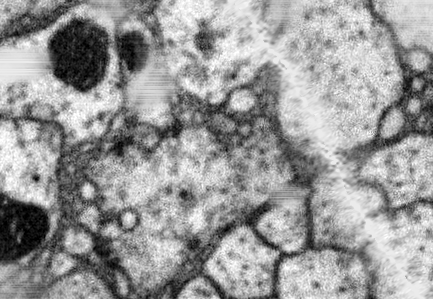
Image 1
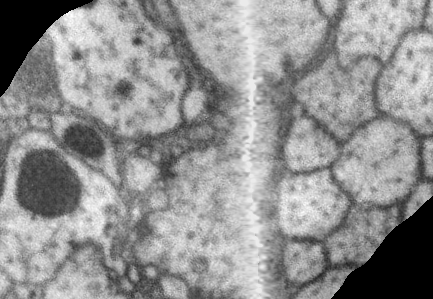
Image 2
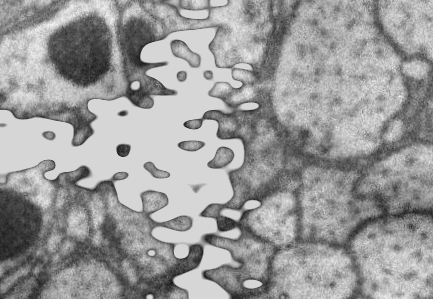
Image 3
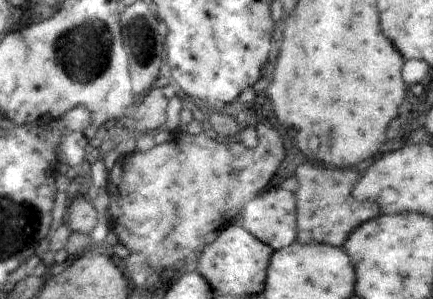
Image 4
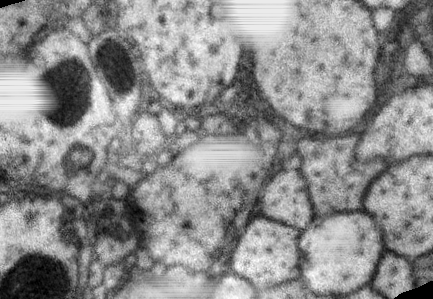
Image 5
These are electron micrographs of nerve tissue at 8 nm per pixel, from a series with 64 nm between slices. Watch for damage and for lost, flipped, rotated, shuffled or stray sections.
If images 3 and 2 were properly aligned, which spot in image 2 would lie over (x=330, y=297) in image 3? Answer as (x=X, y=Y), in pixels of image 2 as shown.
(x=401, y=164)

